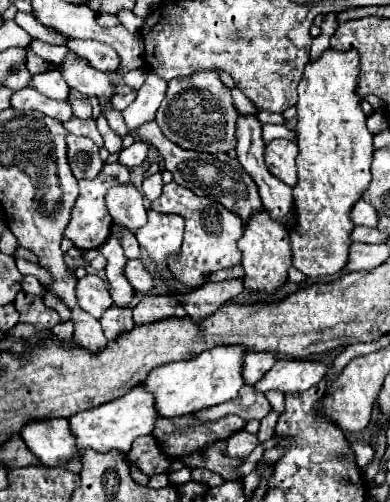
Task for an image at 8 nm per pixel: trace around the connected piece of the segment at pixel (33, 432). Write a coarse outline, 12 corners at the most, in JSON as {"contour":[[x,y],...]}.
{"contour":[[66,418],[28,422],[20,432],[44,466],[74,456]]}

